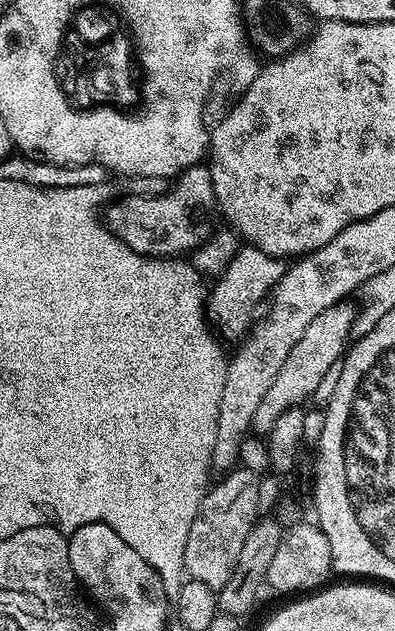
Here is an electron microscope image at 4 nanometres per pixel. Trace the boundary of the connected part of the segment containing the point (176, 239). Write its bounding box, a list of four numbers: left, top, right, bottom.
[102,165,213,257]

